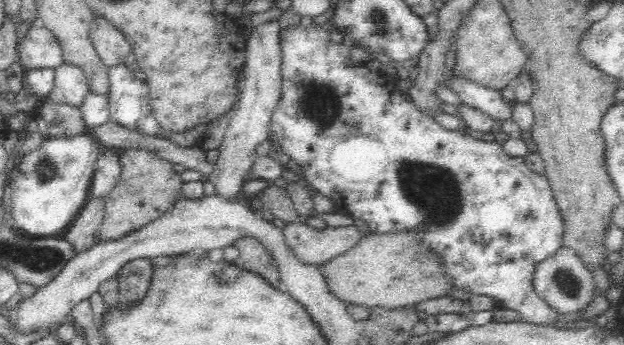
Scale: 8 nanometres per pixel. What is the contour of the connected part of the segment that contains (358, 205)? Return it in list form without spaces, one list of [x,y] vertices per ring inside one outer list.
[[[298,24],[286,29],[280,28],[279,35],[282,53],[282,91],[278,105],[270,117],[267,140],[271,143],[272,149],[278,147],[284,155],[287,155],[293,165],[303,172],[313,188],[329,198],[338,212],[352,213],[355,219],[362,219],[367,223],[370,232],[396,234],[420,229],[419,243],[423,243],[429,249],[429,253],[438,257],[441,261],[441,271],[449,277],[449,281],[453,281],[452,286],[460,290],[470,290],[472,294],[490,296],[497,301],[498,306],[519,311],[524,322],[559,327],[561,322],[567,321],[567,318],[560,315],[537,294],[532,284],[533,271],[537,263],[554,255],[554,252],[561,247],[562,234],[565,233],[561,211],[546,176],[530,170],[522,156],[512,157],[505,154],[498,141],[479,141],[467,137],[461,130],[449,131],[441,127],[434,118],[418,111],[412,101],[390,101],[394,91],[398,89],[395,83],[392,83],[392,87],[384,87],[388,85],[384,75],[369,69],[365,63],[353,63],[351,59],[353,47],[335,38],[323,25],[304,27]]]

